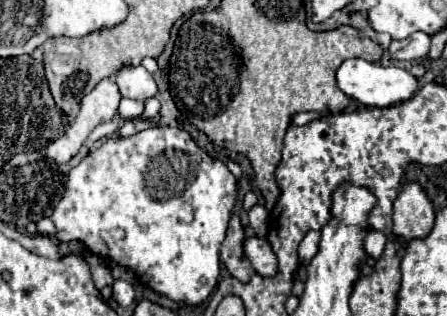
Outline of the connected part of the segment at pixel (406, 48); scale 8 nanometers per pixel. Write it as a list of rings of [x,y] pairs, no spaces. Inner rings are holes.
[[[417,31],[417,33],[411,33],[407,39],[391,41],[389,55],[393,59],[407,59],[407,61],[425,59],[429,55],[429,43],[431,43],[431,37]]]

